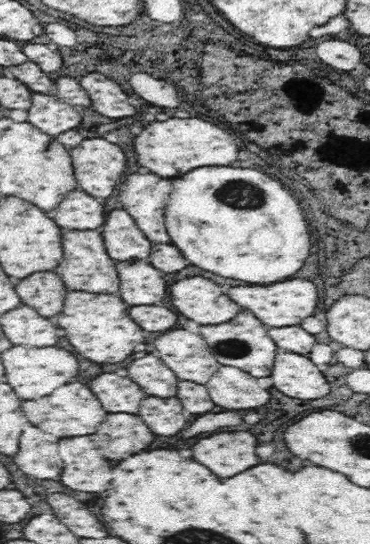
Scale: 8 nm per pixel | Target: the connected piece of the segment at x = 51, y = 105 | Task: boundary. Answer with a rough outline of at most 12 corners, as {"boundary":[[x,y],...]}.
{"boundary":[[33,92],[27,122],[57,138],[77,130],[81,110]]}

